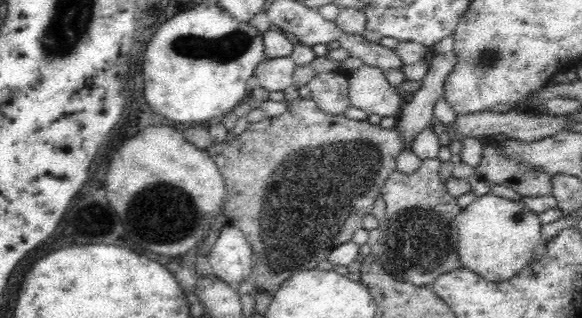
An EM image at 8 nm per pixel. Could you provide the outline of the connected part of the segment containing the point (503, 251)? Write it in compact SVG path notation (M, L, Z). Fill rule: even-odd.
M490 193L476 197L456 215L459 231L458 257L464 268L492 283L509 281L532 259L534 249L541 244L538 214L522 202Z

